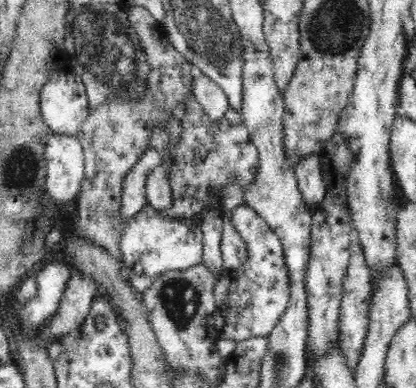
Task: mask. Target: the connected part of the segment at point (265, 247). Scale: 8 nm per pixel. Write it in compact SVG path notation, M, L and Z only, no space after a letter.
M242 204L232 210L230 223L246 243L248 258L240 268L227 272L216 283L214 289L215 312L213 313L213 326L218 331L218 337L232 339L236 342L250 337L268 337L272 329L278 324L280 317L286 312L288 304L290 304L291 288L282 243L280 243L278 236L270 229L264 219L246 204Z

